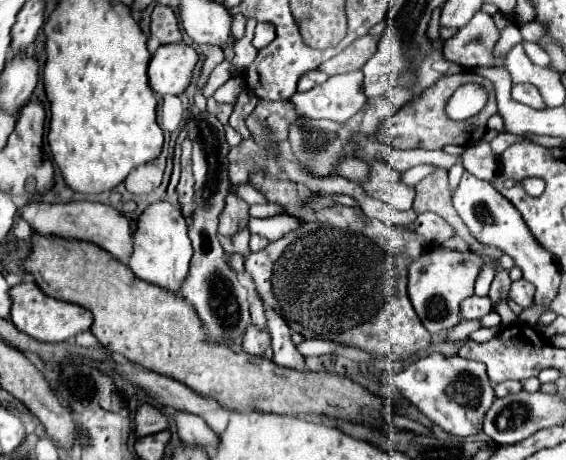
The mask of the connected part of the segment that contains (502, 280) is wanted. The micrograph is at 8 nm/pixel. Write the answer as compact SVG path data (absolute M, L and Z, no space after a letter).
M500 269L492 281L492 287L490 287L490 293L488 297L492 299L492 303L500 301L500 299L506 299L508 297L508 289L510 289L510 277L508 277L508 269Z

